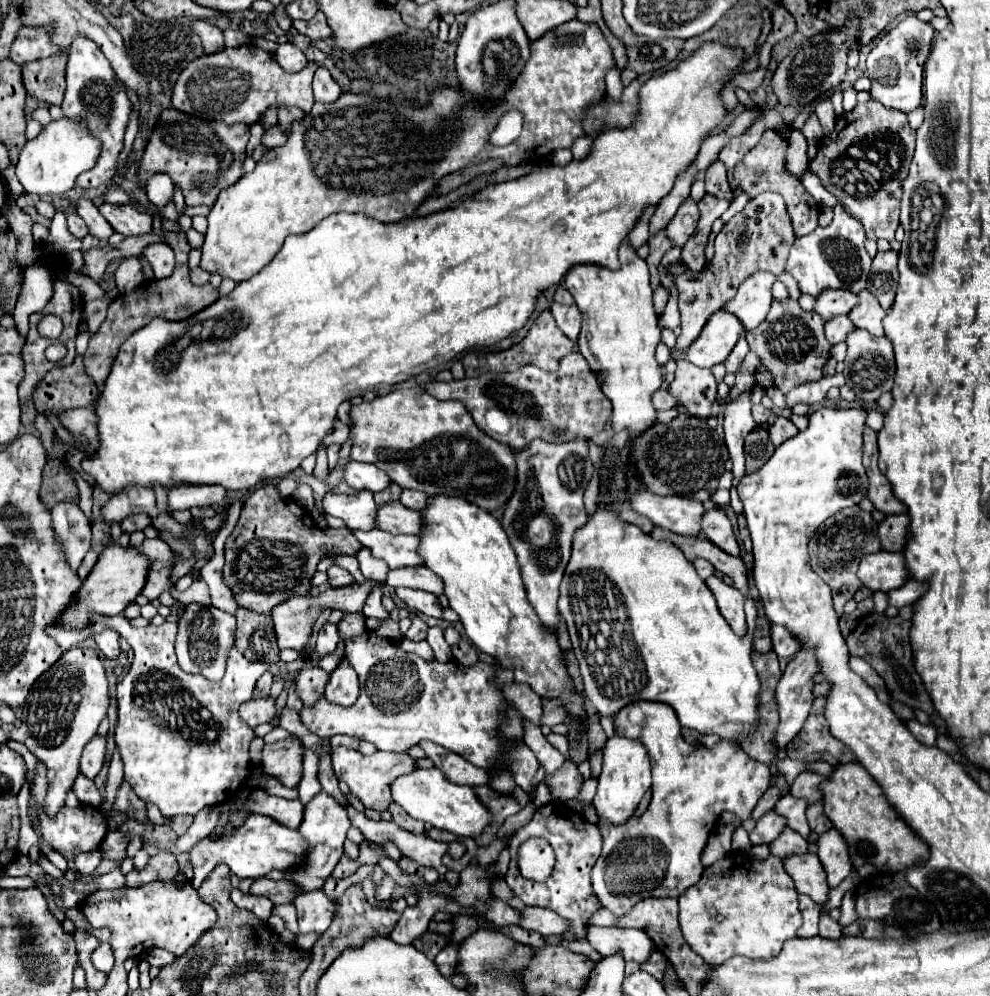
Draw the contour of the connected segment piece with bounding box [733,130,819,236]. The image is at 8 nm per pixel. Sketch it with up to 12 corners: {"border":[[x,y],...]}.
{"border":[[771,130],[735,166],[749,196],[785,198],[795,236],[817,228],[819,204],[785,166],[787,140]]}

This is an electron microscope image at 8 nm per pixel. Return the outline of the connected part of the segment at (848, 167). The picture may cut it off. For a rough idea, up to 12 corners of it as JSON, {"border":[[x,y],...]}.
{"border":[[871,98],[809,168],[891,242],[915,130]]}

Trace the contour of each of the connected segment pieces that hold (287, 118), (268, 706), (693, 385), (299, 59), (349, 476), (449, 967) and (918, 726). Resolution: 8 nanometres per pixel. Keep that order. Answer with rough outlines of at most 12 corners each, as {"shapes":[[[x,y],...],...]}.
{"shapes":[[[279,108],[279,126],[285,134],[303,120],[299,108]],[[273,698],[247,700],[239,708],[245,724],[255,728],[275,716]],[[677,360],[667,390],[687,414],[709,418],[717,402],[711,370]],[[291,42],[279,44],[275,60],[285,72],[299,72],[305,54]],[[347,462],[343,480],[379,492],[391,482],[375,464]],[[445,946],[435,964],[445,978],[453,974],[457,962],[457,946]],[[915,718],[905,726],[919,742],[933,746],[937,728]]]}

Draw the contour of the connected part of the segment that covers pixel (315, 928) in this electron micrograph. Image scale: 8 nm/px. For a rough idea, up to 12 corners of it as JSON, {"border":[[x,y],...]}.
{"border":[[321,890],[293,902],[299,934],[323,934],[335,902]]}

